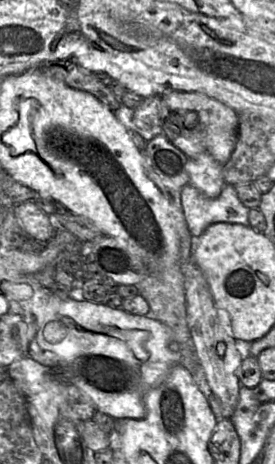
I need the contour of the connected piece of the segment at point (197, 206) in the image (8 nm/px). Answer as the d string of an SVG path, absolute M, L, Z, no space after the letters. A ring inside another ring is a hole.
M189 183L180 191L180 197L183 214L192 237L201 236L208 226L216 223L249 226L249 208L241 203L234 185L226 183L218 197L208 198Z

